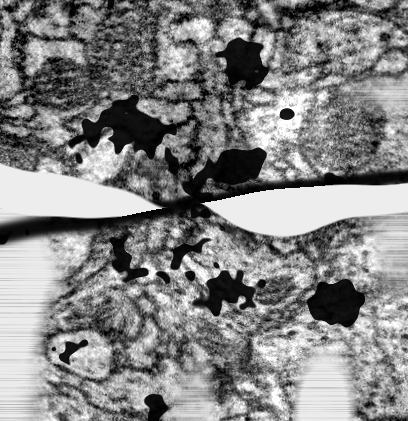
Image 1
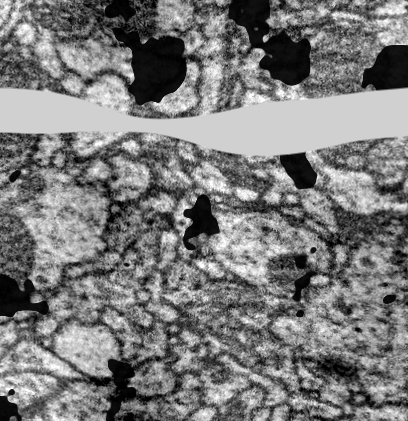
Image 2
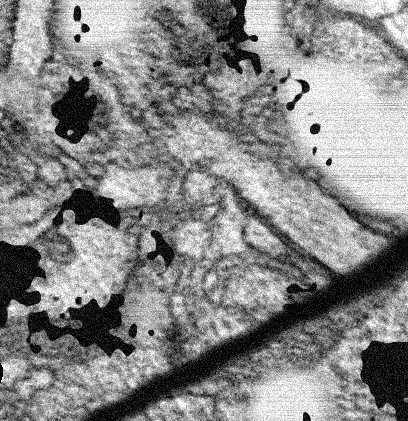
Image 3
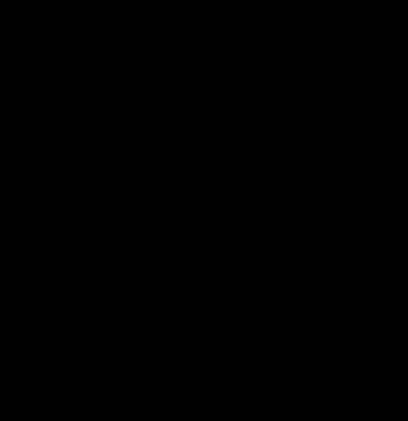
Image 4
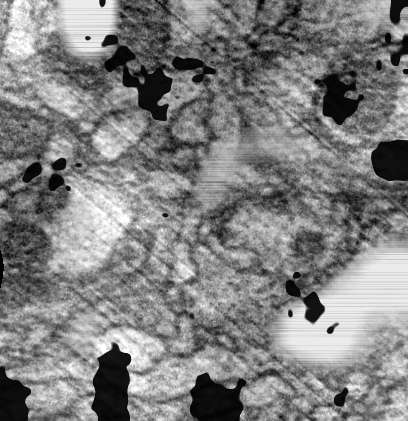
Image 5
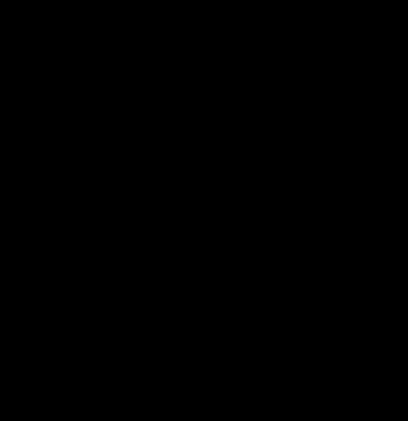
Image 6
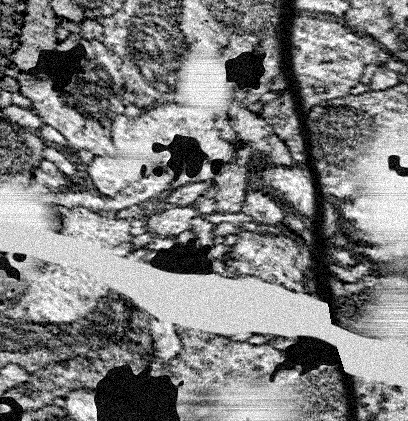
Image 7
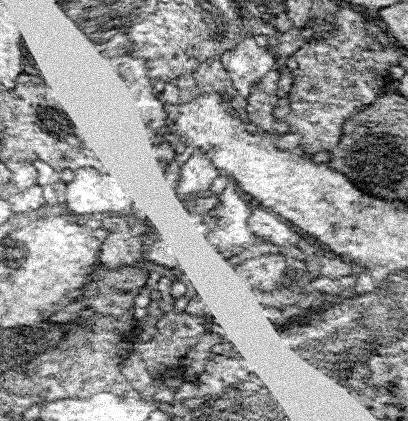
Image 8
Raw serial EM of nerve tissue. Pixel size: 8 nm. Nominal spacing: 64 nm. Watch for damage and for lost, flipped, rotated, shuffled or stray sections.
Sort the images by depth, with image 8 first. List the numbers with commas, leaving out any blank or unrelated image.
8, 3, 7, 5, 1, 2

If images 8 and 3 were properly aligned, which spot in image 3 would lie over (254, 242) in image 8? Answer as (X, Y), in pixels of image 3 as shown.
(250, 252)

